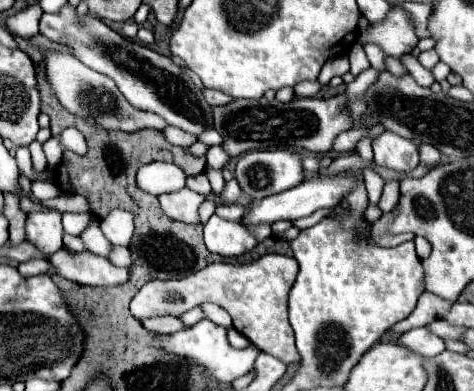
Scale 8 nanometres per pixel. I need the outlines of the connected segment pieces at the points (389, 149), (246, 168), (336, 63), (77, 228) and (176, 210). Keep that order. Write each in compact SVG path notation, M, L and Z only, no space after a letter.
M383 132L373 140L373 154L379 166L399 172L409 172L419 164L417 146L411 140L401 138L393 132Z
M251 150L239 156L235 178L241 186L241 190L251 196L253 200L263 200L271 194L279 194L283 190L289 190L303 182L303 164L301 156L289 152L289 150Z
M337 56L337 58L331 58L327 60L327 64L321 68L321 74L319 74L319 82L321 84L329 84L329 80L333 76L343 76L349 72L349 60L347 56Z
M63 214L63 228L67 234L73 234L73 236L79 236L85 226L89 224L91 220L91 214Z
M183 188L179 192L161 194L159 202L161 202L161 208L167 216L171 216L179 222L197 224L199 222L199 206L205 202L205 198L207 196L203 196L199 192Z

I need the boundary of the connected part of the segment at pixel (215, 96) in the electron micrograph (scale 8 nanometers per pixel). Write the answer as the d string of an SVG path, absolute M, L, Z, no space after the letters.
M203 88L203 94L205 94L205 100L211 106L219 106L219 104L229 104L231 102L231 96L227 96L225 92L219 92L219 90L207 90L207 88Z

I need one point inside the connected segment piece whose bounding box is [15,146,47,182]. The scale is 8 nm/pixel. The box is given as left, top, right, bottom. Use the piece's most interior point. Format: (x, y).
(23, 157)

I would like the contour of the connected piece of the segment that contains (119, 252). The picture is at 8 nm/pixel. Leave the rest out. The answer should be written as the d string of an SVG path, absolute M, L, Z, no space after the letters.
M113 246L111 254L109 254L109 260L115 266L125 266L125 268L131 266L131 256L129 256L129 250L125 246Z

